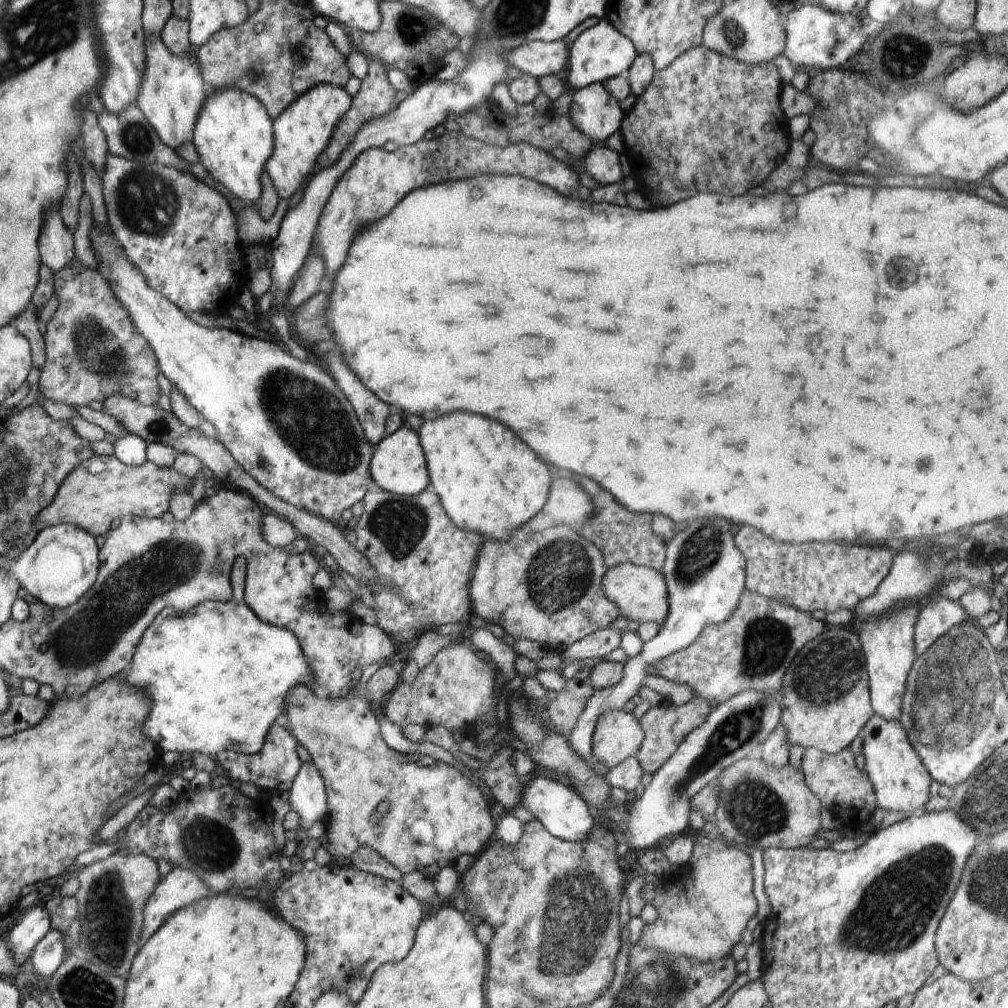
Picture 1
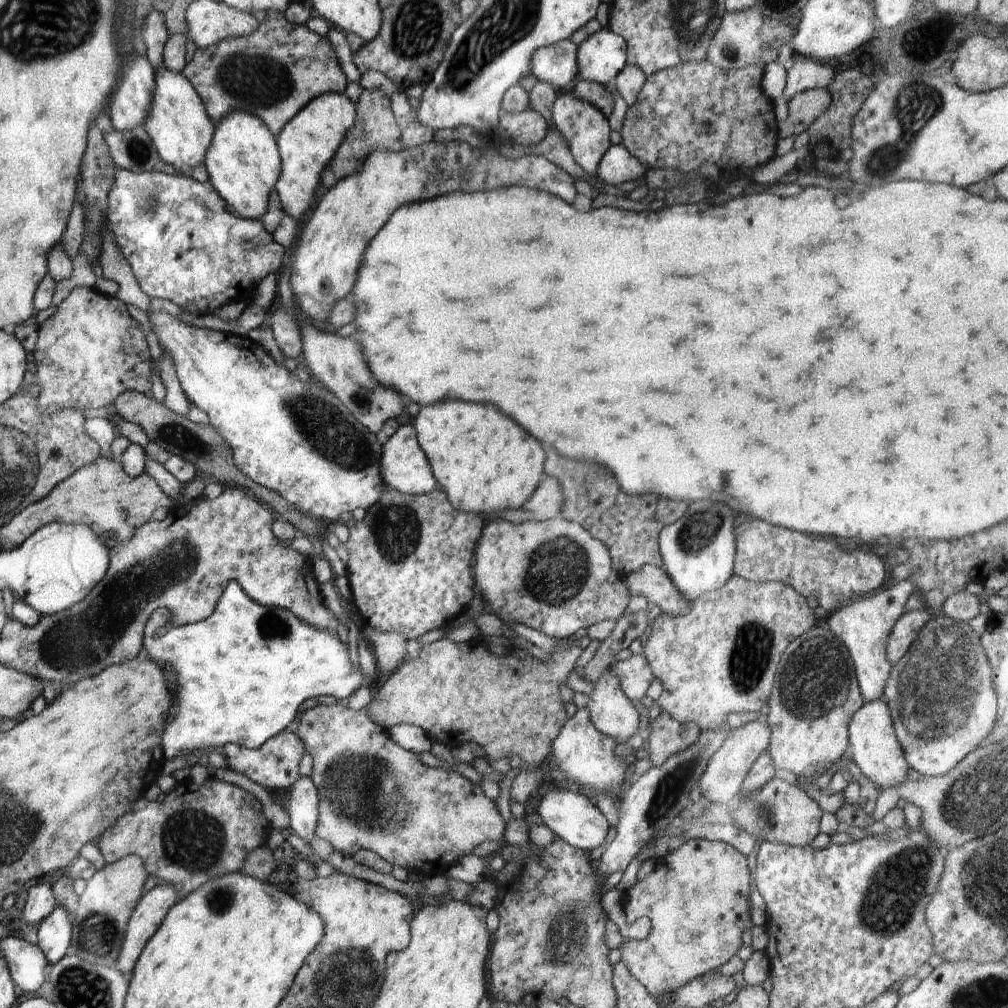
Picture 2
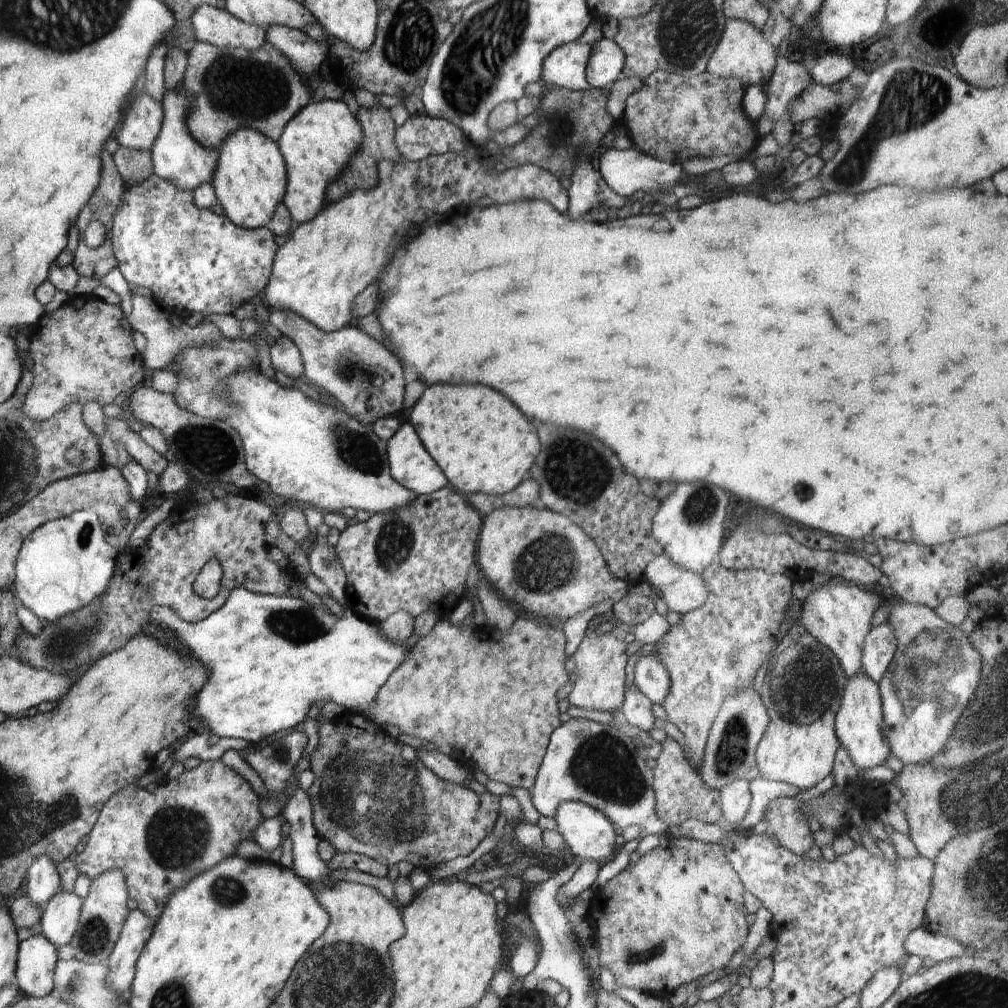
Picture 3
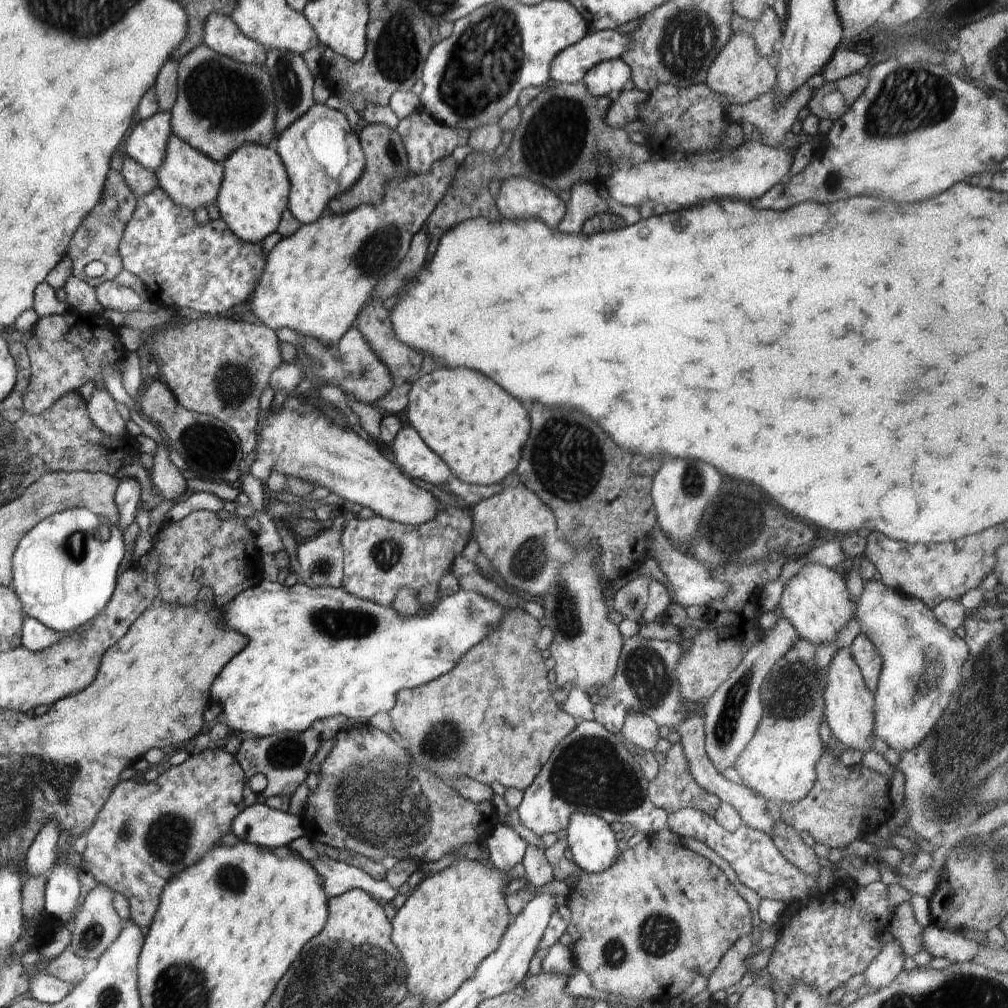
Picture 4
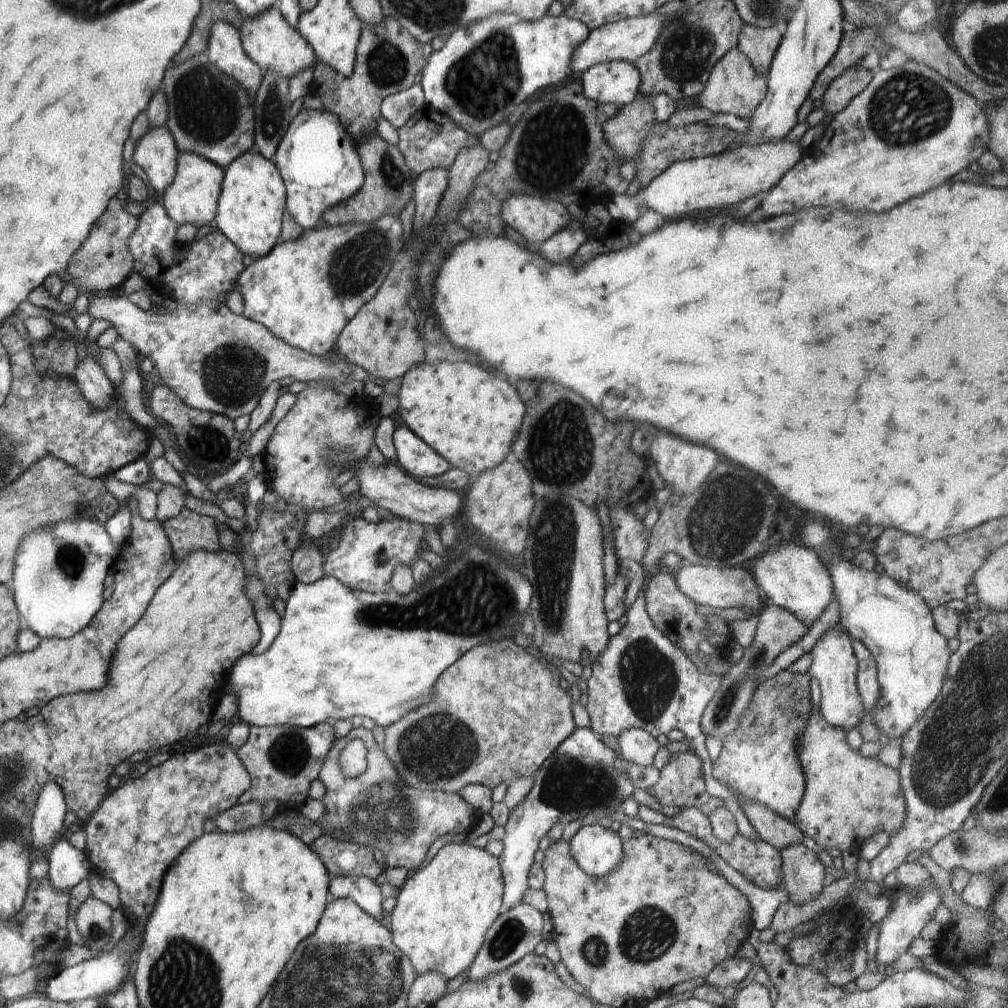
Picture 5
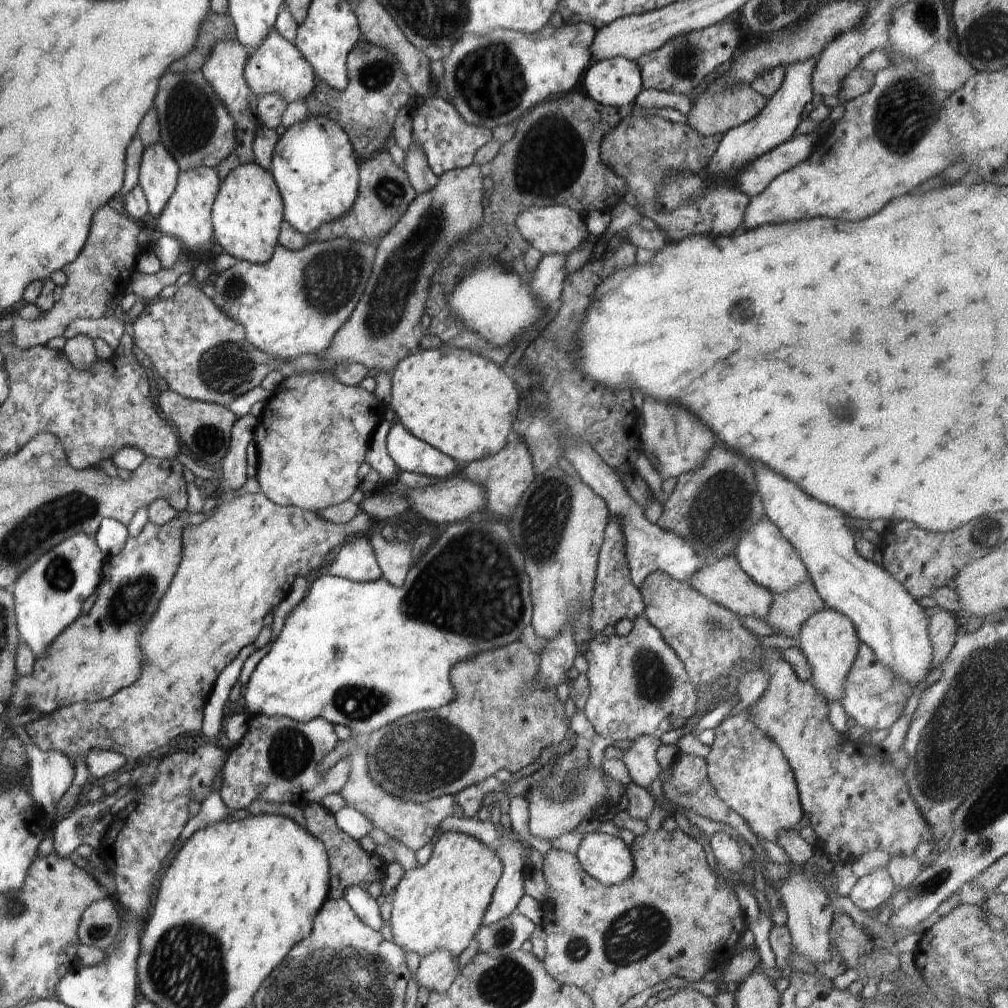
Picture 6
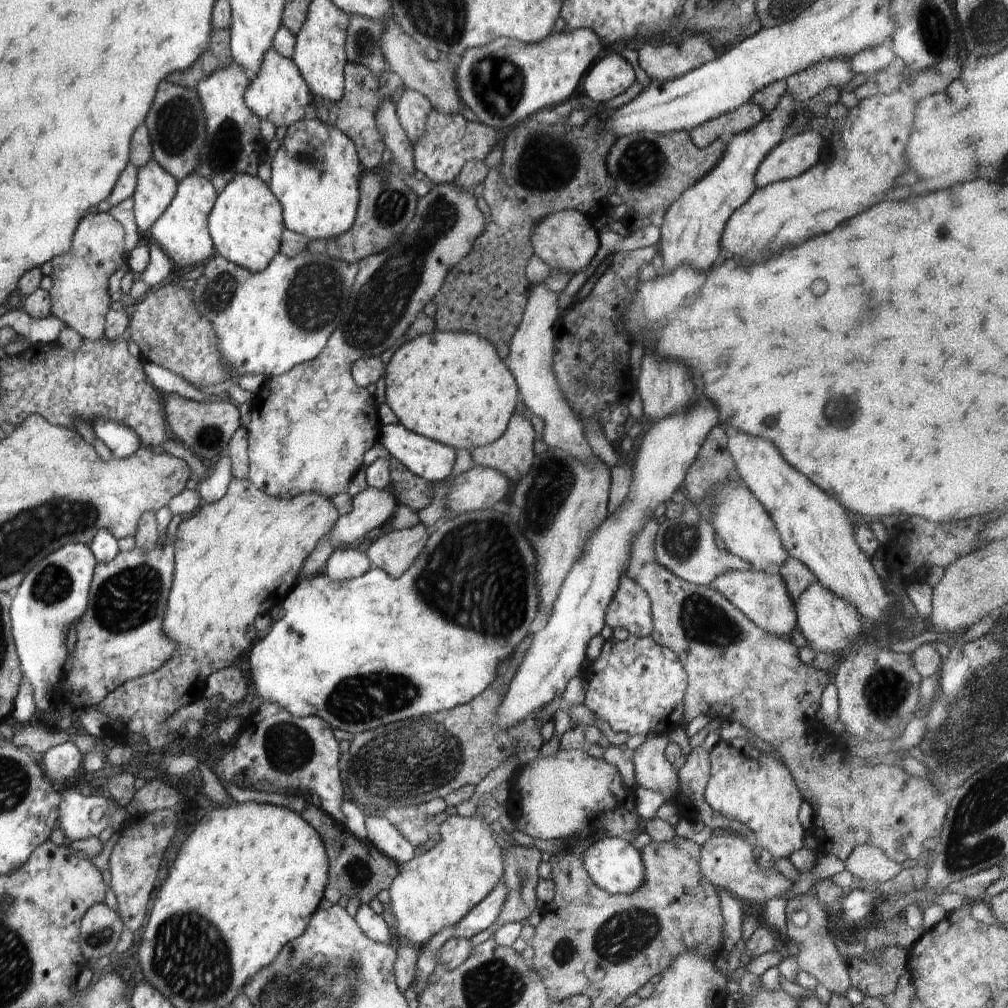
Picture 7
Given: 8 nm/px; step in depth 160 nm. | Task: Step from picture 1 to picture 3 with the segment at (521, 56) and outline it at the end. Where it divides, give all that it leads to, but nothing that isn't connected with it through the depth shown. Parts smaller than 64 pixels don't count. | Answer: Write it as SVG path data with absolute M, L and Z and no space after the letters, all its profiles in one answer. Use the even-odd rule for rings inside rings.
M576 41L552 50L541 68L541 83L544 87L556 86L575 91L595 89L586 78L591 48L589 44Z

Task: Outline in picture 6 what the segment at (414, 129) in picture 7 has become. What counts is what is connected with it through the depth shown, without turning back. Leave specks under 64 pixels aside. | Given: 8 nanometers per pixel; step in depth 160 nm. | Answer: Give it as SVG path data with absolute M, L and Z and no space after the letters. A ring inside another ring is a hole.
M413 142L406 152L403 169L418 195L429 191L438 184L439 177L433 173L425 154Z

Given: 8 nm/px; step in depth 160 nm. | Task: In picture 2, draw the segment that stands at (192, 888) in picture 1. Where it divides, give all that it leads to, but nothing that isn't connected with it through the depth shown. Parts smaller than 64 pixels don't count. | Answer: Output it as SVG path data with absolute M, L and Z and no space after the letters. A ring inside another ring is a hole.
M161 883L140 899L131 922L128 923L127 939L119 954L116 966L125 976L135 970L135 964L143 952L143 948L154 938L156 931L163 924L167 912L182 898L171 884Z

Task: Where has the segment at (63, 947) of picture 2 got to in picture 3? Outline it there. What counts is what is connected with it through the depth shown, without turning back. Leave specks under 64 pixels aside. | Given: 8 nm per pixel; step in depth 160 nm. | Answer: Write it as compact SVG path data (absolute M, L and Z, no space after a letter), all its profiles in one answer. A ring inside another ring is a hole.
M60 891L52 897L39 920L42 934L60 950L70 944L81 913L82 899L76 893Z

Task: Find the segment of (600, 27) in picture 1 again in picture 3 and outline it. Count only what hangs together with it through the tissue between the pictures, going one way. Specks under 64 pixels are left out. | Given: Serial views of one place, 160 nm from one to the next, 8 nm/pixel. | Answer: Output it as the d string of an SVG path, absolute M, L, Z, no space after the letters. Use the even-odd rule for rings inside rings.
M600 37L591 48L586 69L587 81L595 89L605 89L606 84L622 77L626 55L614 39Z

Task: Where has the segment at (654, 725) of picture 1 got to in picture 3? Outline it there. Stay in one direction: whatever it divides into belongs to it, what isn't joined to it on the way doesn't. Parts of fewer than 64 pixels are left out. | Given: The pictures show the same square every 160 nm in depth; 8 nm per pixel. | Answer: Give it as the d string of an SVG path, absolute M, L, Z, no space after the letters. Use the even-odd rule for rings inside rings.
M672 737L662 742L660 755L653 768L653 791L655 792L655 810L658 818L667 825L679 825L685 820L696 819L705 823L722 823L721 794L710 788L700 776L699 771L692 769L684 757L682 747Z

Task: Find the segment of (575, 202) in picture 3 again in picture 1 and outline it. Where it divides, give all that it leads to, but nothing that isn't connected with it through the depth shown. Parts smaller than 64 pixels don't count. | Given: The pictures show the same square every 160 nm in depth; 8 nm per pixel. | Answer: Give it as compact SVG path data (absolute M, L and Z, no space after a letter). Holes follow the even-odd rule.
M602 82L575 91L568 115L594 145L602 145L619 130L624 111Z

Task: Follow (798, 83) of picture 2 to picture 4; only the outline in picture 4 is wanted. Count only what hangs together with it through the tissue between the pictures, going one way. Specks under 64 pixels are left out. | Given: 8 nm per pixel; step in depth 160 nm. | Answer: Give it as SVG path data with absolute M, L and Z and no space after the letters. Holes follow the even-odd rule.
M836 49L821 72L826 81L838 82L866 66L866 56L848 49Z

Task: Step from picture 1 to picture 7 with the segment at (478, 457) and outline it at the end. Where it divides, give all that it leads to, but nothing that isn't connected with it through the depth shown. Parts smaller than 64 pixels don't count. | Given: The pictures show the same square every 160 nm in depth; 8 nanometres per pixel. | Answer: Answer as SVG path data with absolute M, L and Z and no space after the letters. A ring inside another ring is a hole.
M436 330L436 332L432 332L432 334L418 336L418 338L406 342L406 344L395 351L389 363L386 364L385 372L385 403L390 406L396 418L398 418L399 423L412 432L417 432L419 435L425 436L426 438L435 440L443 445L448 445L454 450L466 448L472 451L476 447L492 444L506 432L510 417L514 414L514 410L520 407L518 404L518 401L520 401L520 392L515 378L510 374L510 370L502 364L502 360L498 358L498 354L496 354L494 348L490 346L490 342L486 342L484 338L478 338L476 334L456 334L456 332L438 332L438 330Z

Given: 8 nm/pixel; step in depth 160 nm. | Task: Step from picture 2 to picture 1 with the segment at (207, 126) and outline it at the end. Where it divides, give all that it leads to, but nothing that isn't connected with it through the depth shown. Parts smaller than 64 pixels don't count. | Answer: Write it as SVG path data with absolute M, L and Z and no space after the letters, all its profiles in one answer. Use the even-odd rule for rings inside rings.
M146 30L145 54L146 66L135 102L156 129L160 140L176 150L181 144L192 141L208 95L206 84L193 53L175 55L164 44L161 35L147 33Z

